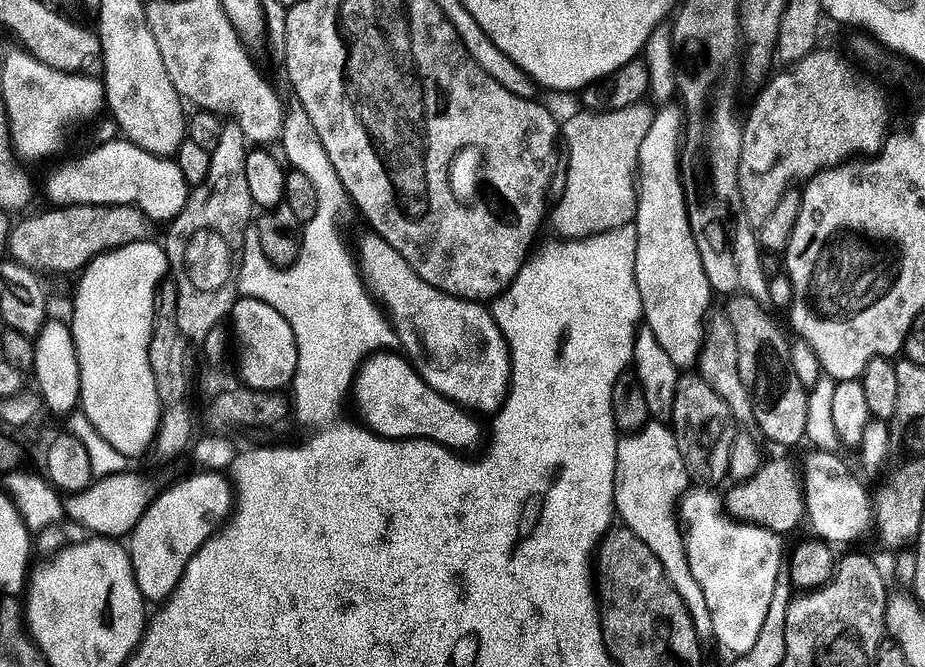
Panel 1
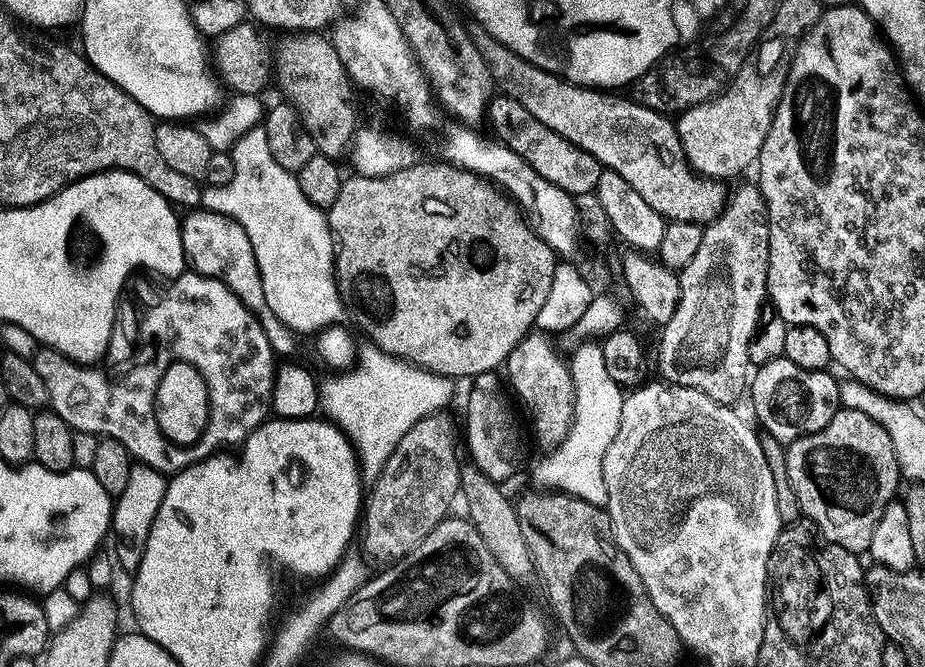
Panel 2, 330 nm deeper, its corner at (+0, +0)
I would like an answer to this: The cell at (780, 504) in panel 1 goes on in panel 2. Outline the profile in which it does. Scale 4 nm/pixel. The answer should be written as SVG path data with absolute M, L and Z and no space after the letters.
M841 410L820 432L812 436L803 436L787 445L788 469L794 494L798 494L801 513L813 520L815 531L824 535L823 539L847 552L864 554L871 549L874 530L882 514L894 503L892 496L896 492L896 483L901 483L900 463L894 454L894 442L890 434L874 418L866 418L861 412Z

